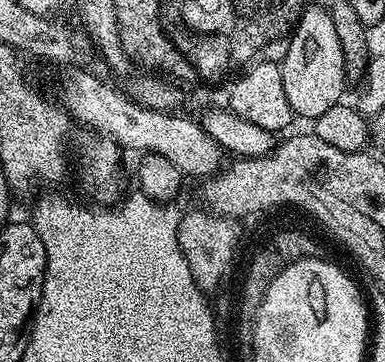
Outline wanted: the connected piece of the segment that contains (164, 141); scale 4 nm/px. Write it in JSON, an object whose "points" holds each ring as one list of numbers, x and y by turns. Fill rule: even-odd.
{"points":[[82,66,71,67,71,72,62,80,61,103,71,117,77,118,95,133,109,138,123,149,135,148,138,154,155,152,164,154,172,166,181,170,183,177,209,178,224,164,220,145,204,131,197,119,189,120,174,112,160,112,146,108,131,95,117,92,98,76,85,72]]}

